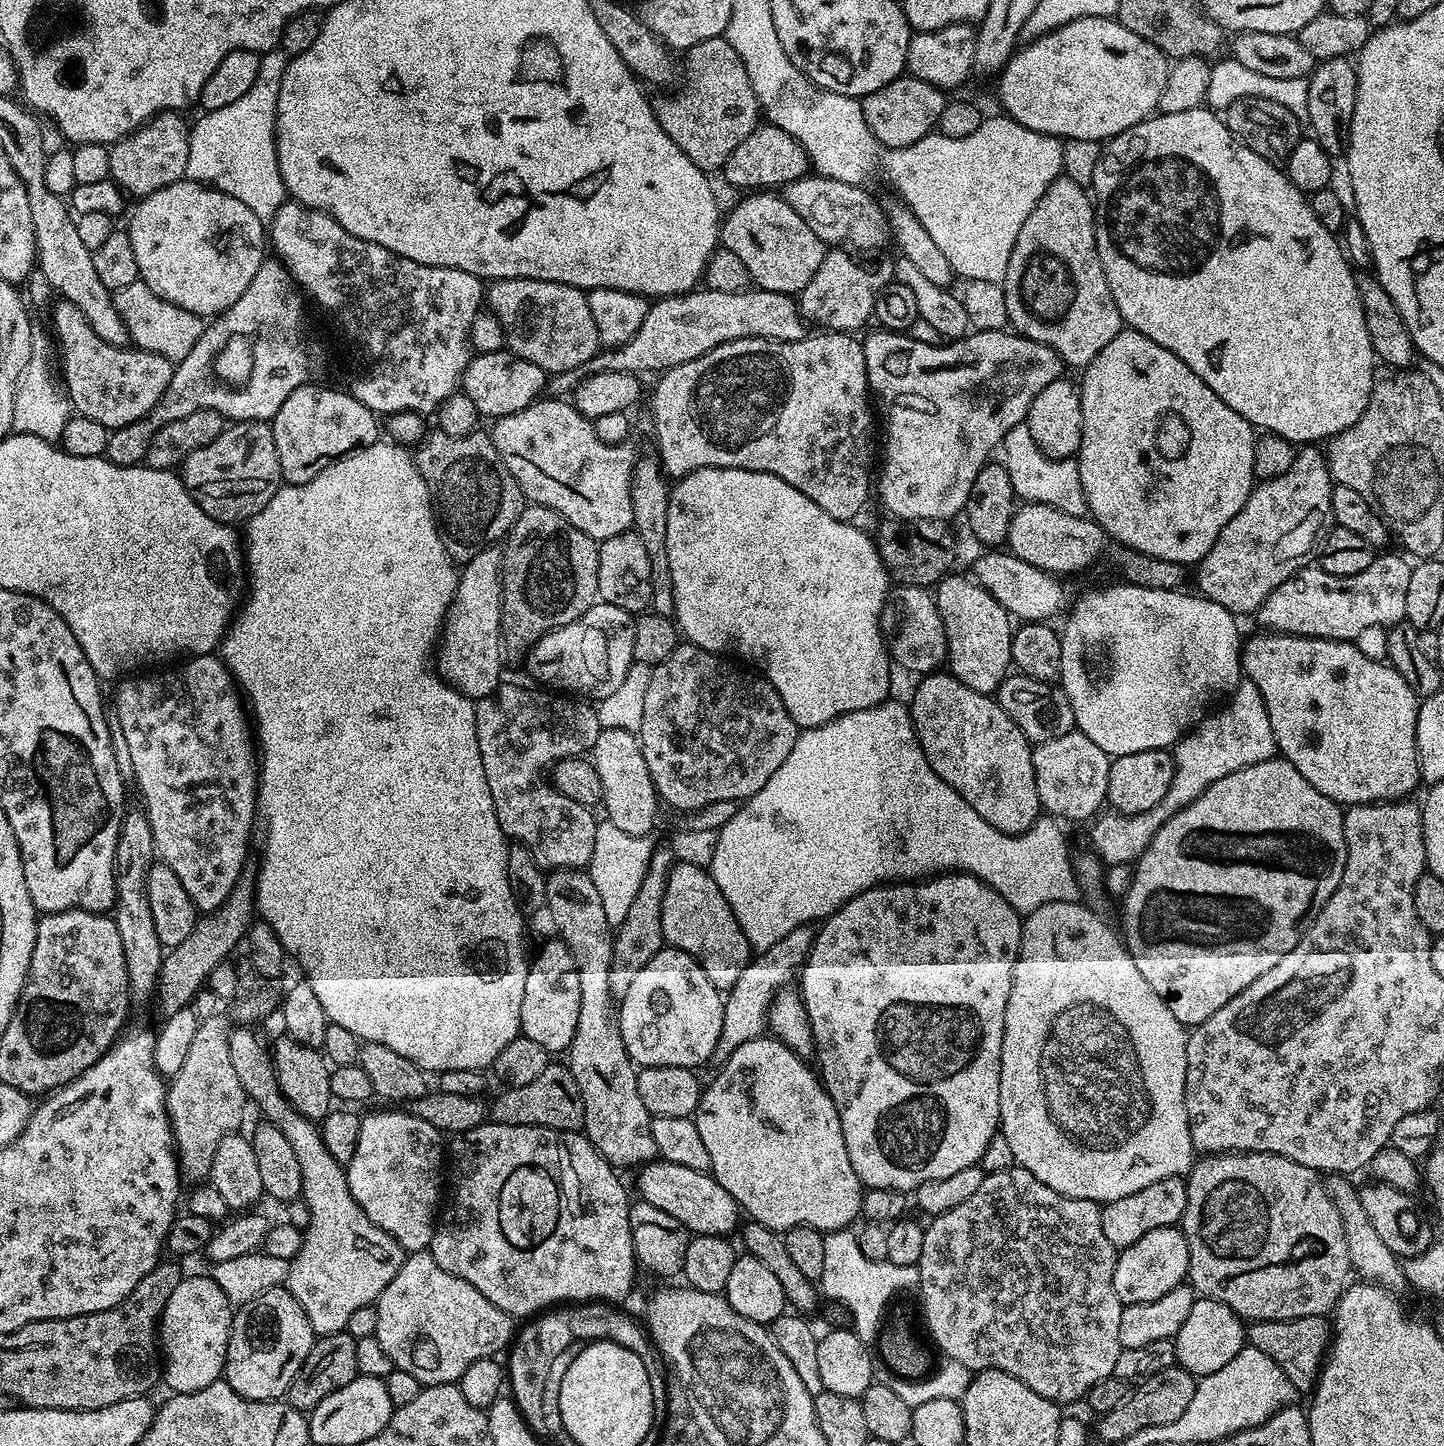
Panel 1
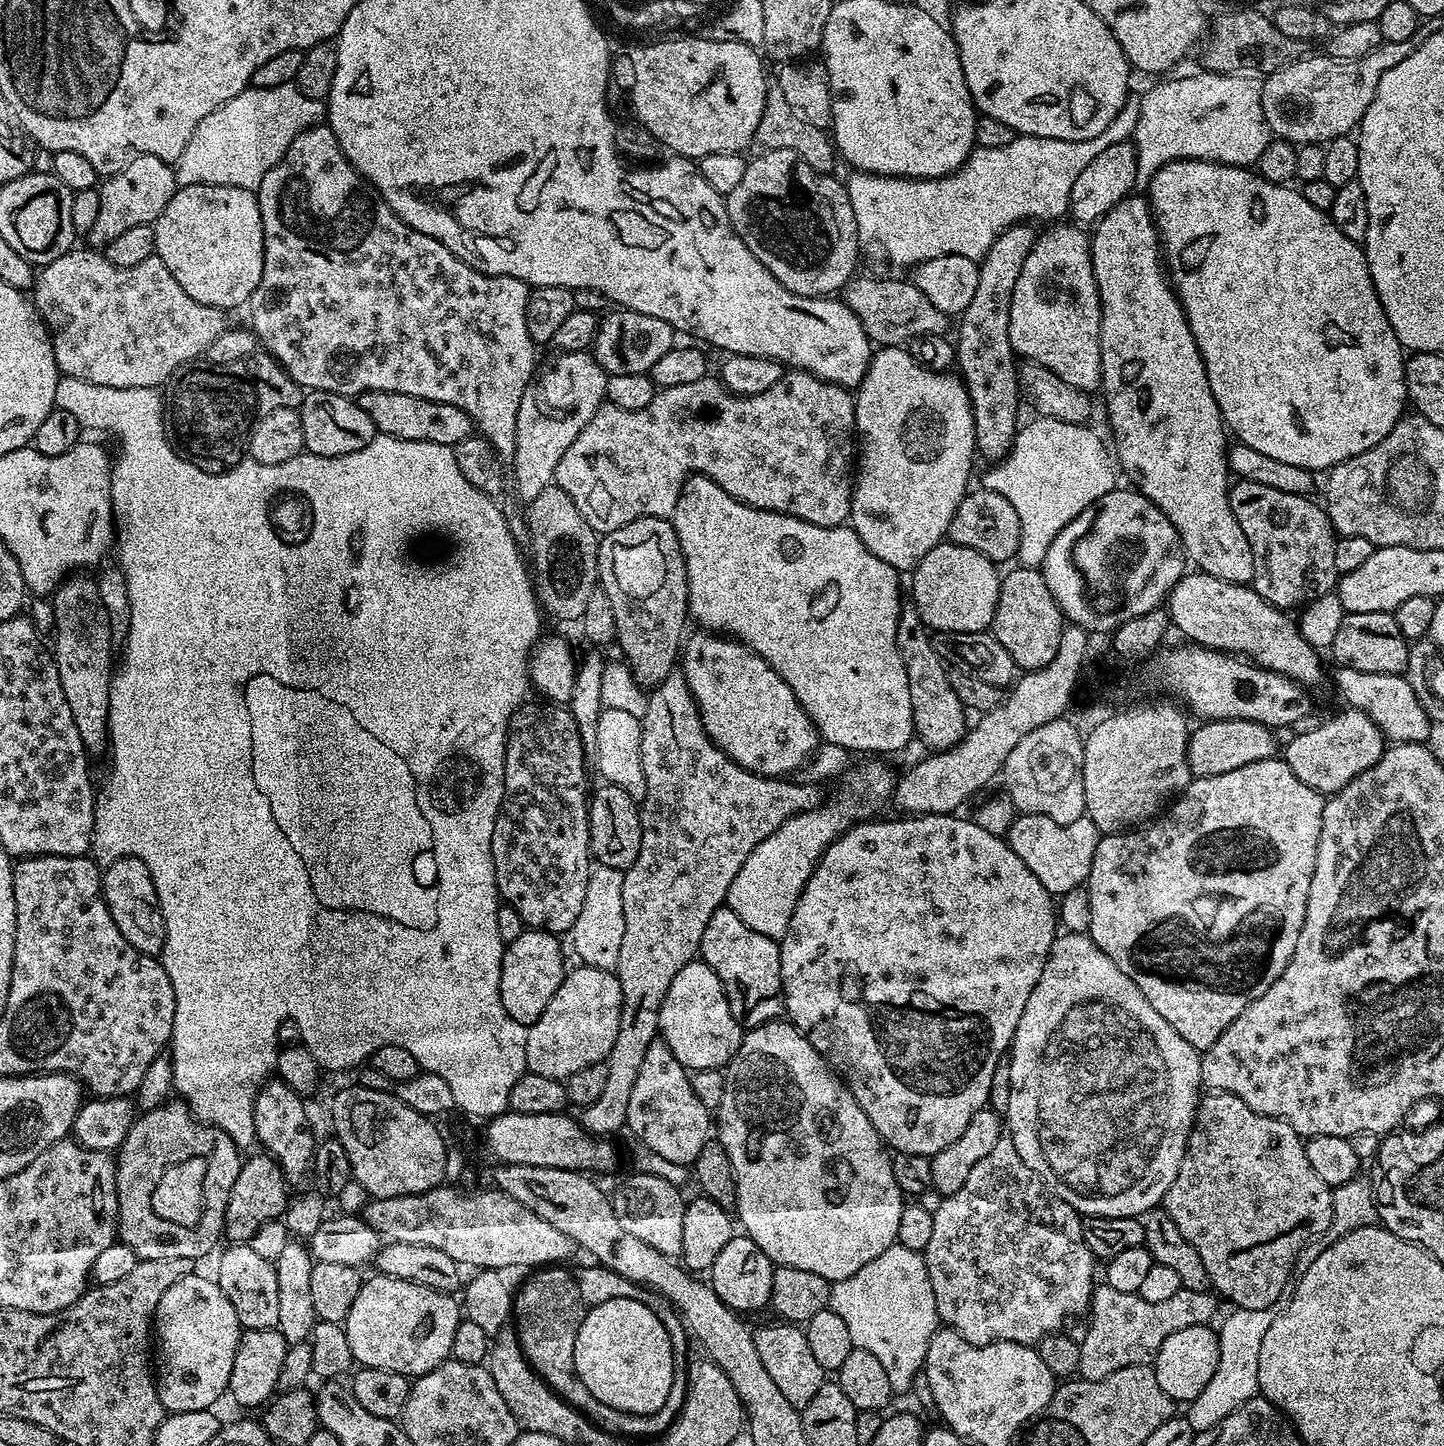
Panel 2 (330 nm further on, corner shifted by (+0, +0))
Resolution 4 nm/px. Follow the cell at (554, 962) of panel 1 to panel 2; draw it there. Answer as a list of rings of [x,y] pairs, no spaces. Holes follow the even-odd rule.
[[[528,928],[514,942],[505,944],[500,975],[500,997],[506,1014],[514,1022],[530,1026],[540,1017],[542,1010],[550,1006],[550,998],[562,986],[566,975],[564,968],[564,948],[560,945],[561,937],[555,932],[543,932],[537,928]]]

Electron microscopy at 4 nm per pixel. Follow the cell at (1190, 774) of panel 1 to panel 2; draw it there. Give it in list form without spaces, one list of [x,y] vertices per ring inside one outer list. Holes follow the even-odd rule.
[[[1020,814],[1013,820],[1006,839],[1010,850],[1030,866],[1030,874],[1034,874],[1048,892],[1059,894],[1079,888],[1087,881],[1101,835],[1098,826],[1094,826],[1087,815],[1078,818],[1078,822],[1059,824],[1054,818]]]

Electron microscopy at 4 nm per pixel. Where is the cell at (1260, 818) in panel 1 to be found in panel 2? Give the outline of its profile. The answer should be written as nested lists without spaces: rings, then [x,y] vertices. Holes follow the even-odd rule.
[[[1282,758],[1250,762],[1250,766],[1238,766],[1238,770],[1229,770],[1227,774],[1217,776],[1198,776],[1184,787],[1179,797],[1171,801],[1170,807],[1163,814],[1155,817],[1143,826],[1137,826],[1127,832],[1113,832],[1101,835],[1098,850],[1094,850],[1094,866],[1090,866],[1090,874],[1086,887],[1090,894],[1090,930],[1087,935],[1092,941],[1118,965],[1118,970],[1142,990],[1146,1002],[1190,1042],[1197,1050],[1208,1048],[1218,1042],[1218,1034],[1250,1006],[1266,990],[1270,990],[1277,978],[1286,970],[1290,958],[1294,954],[1294,946],[1298,946],[1298,934],[1302,930],[1302,922],[1306,918],[1306,902],[1310,894],[1310,878],[1314,874],[1314,862],[1318,854],[1318,838],[1322,830],[1322,810],[1325,797],[1314,791],[1306,782],[1298,779],[1298,774],[1290,770],[1288,763]]]

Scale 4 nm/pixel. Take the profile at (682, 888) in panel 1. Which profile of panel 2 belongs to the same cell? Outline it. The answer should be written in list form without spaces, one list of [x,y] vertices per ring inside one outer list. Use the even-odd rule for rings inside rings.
[[[721,906],[710,914],[710,922],[702,930],[698,956],[718,974],[730,1002],[730,1014],[745,1029],[775,1020],[784,1012],[779,943],[766,934],[758,934],[758,930],[750,930],[732,908]]]

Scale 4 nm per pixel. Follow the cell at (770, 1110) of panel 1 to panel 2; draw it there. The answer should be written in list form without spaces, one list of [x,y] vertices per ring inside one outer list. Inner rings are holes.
[[[777,1018],[760,1024],[756,1028],[749,1028],[743,1033],[738,1050],[734,1058],[723,1069],[725,1080],[725,1093],[722,1094],[722,1102],[714,1112],[714,1128],[718,1133],[720,1144],[726,1150],[730,1158],[730,1166],[736,1175],[738,1195],[736,1198],[735,1215],[738,1224],[742,1227],[743,1235],[749,1236],[776,1266],[794,1266],[798,1270],[810,1270],[810,1274],[822,1274],[830,1282],[850,1278],[850,1274],[858,1274],[866,1262],[874,1262],[882,1250],[886,1250],[891,1244],[896,1243],[898,1234],[898,1222],[902,1219],[902,1210],[906,1203],[906,1197],[900,1191],[898,1182],[894,1182],[894,1170],[892,1169],[892,1156],[886,1147],[884,1139],[874,1130],[870,1118],[858,1106],[854,1094],[845,1086],[843,1080],[832,1071],[832,1067],[814,1050],[814,1046],[803,1036],[797,1028],[787,1019]]]

